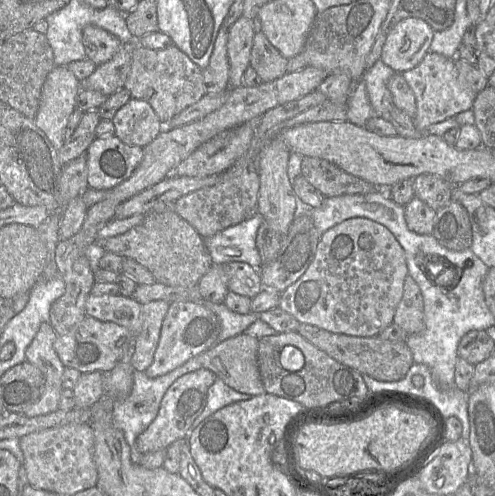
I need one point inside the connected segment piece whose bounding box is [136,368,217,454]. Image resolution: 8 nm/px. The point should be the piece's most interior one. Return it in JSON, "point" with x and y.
{"point":[186,398]}

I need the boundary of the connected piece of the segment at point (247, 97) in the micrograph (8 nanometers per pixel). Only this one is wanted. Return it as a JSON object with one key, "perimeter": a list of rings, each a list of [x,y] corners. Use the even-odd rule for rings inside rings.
{"perimeter":[[[306,66],[300,71],[286,73],[280,78],[271,82],[263,82],[255,87],[241,85],[229,88],[228,99],[218,110],[181,127],[171,128],[166,125],[151,143],[143,147],[142,161],[128,179],[109,190],[87,189],[81,195],[83,202],[88,208],[103,200],[114,201],[118,204],[125,202],[170,176],[173,170],[202,144],[251,119],[259,119],[271,108],[297,100],[311,93],[318,88],[327,74],[319,68]]]}

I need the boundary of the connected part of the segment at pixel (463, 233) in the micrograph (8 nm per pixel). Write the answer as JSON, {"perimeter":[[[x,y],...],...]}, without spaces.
{"perimeter":[[[456,201],[436,210],[431,235],[452,251],[463,251],[472,245],[472,228],[467,210]]]}

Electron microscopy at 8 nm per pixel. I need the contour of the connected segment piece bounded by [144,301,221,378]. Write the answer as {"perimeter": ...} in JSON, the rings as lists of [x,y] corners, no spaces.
{"perimeter":[[[176,301],[169,305],[152,364],[144,371],[149,378],[162,376],[207,351],[221,331],[219,318],[198,302]]]}

